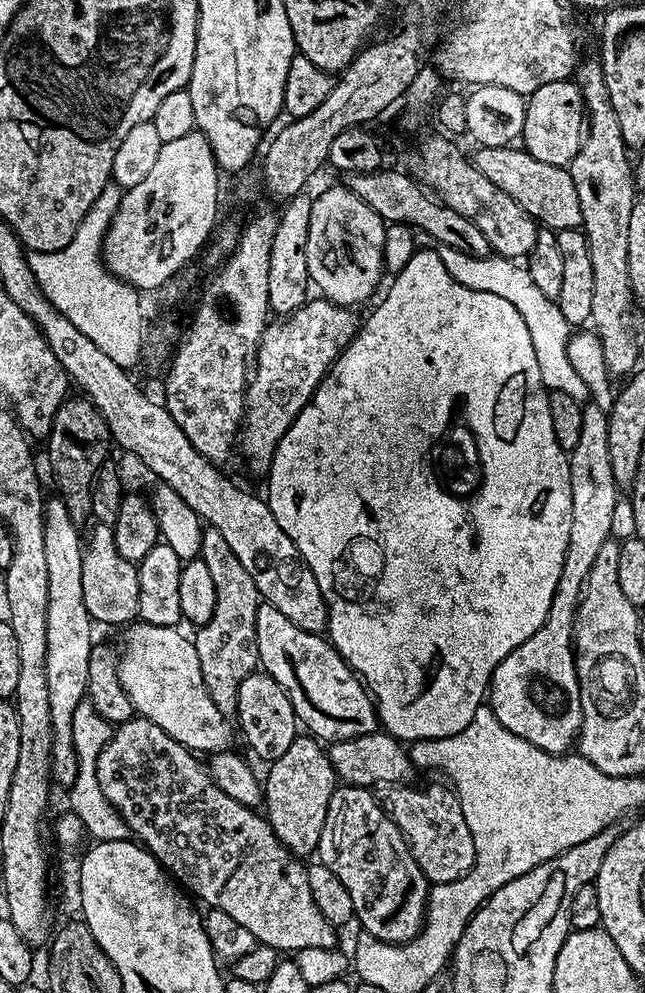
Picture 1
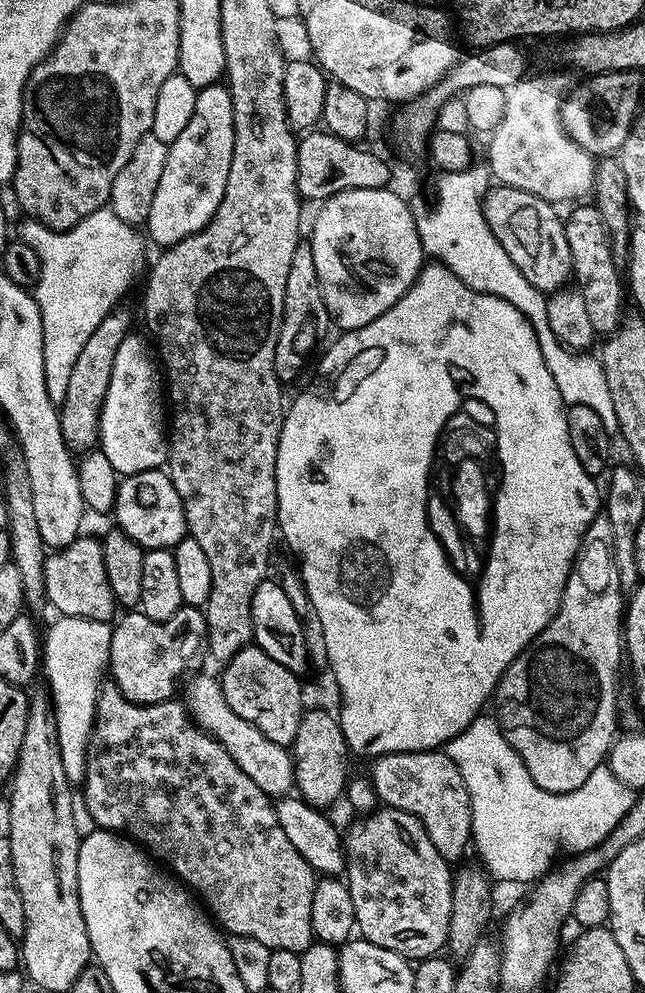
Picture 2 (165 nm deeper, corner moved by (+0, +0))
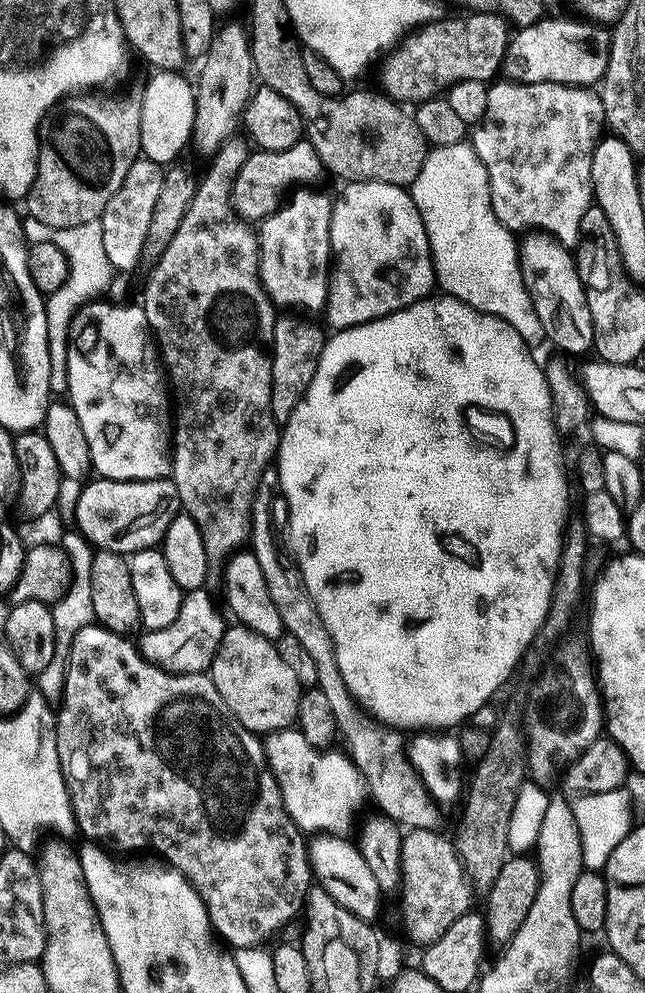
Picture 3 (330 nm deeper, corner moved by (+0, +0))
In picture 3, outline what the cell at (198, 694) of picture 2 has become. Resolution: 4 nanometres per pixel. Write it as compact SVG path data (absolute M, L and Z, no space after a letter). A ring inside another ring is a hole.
M295 727L267 733L262 743L264 759L268 761L272 777L280 784L284 809L292 821L308 834L347 833L360 788L362 792L360 770L352 763L351 755L344 753L343 756L340 752L321 751L310 746L310 742L306 742L306 738Z

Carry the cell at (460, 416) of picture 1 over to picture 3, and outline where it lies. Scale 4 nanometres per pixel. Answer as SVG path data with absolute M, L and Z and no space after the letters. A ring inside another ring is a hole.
M429 294L422 300L416 300L407 308L399 308L388 316L371 320L369 324L356 324L352 328L341 328L335 334L327 337L324 349L318 362L318 370L314 370L314 378L308 387L308 393L298 402L292 417L282 426L280 446L278 449L278 465L280 464L280 488L284 491L284 500L288 503L288 544L296 555L295 567L300 569L306 590L326 626L332 639L334 654L338 662L338 670L342 670L342 678L348 687L348 694L356 701L361 709L369 712L373 721L387 726L392 730L452 730L455 724L471 721L479 707L487 705L491 696L513 679L520 665L520 660L527 651L528 645L541 635L540 627L544 628L549 608L552 602L552 591L555 588L557 566L560 562L560 552L564 546L565 527L570 520L568 514L568 480L564 477L564 468L556 464L560 460L561 437L556 431L556 417L552 411L552 395L544 377L543 367L532 357L524 336L511 324L504 320L503 315L483 312L456 296L447 294Z

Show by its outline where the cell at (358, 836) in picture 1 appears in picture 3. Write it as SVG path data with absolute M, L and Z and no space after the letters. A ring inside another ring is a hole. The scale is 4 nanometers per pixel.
M414 828L403 833L400 842L400 912L404 915L404 932L419 946L432 944L452 923L469 911L470 898L473 899L473 891L470 889L470 883L465 876L464 868L457 856L453 841L444 836L439 836L439 831L430 828Z

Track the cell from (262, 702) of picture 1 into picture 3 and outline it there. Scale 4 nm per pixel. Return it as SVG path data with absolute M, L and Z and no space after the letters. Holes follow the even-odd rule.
M243 626L225 627L224 637L212 659L210 675L228 712L251 732L267 734L296 724L302 685L271 640Z

